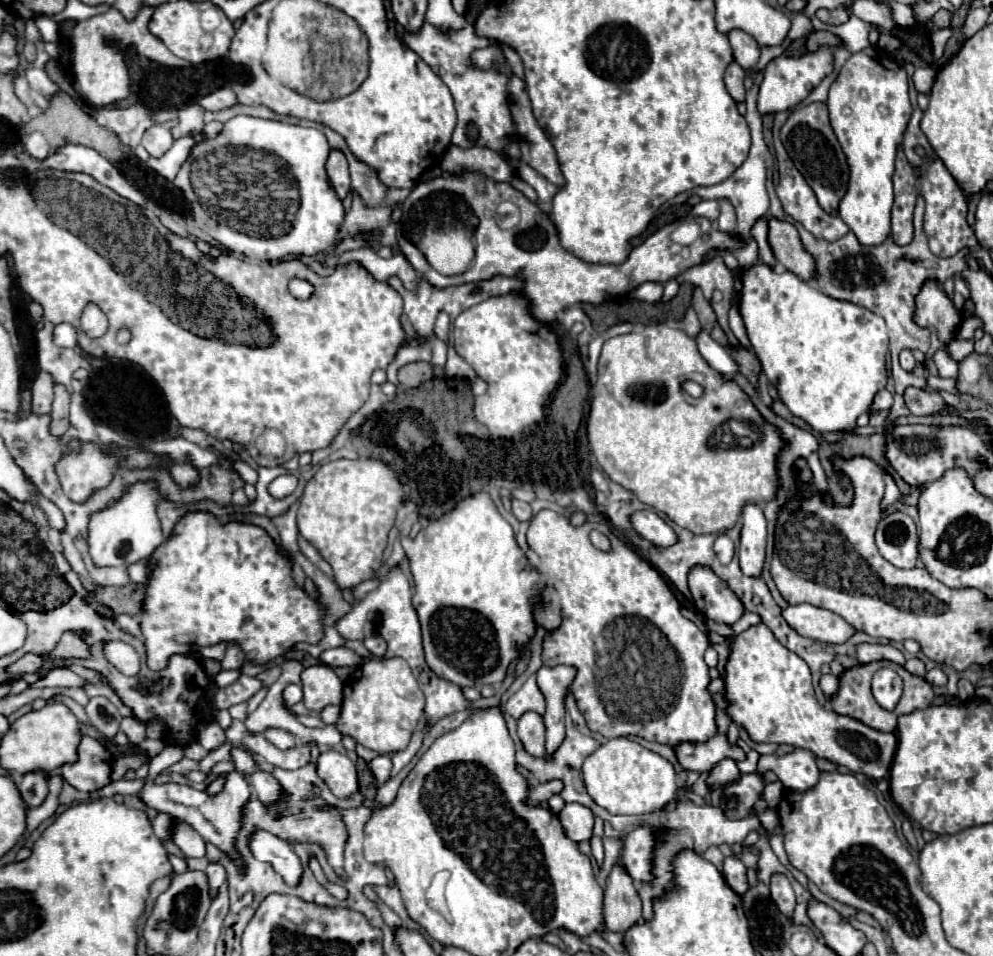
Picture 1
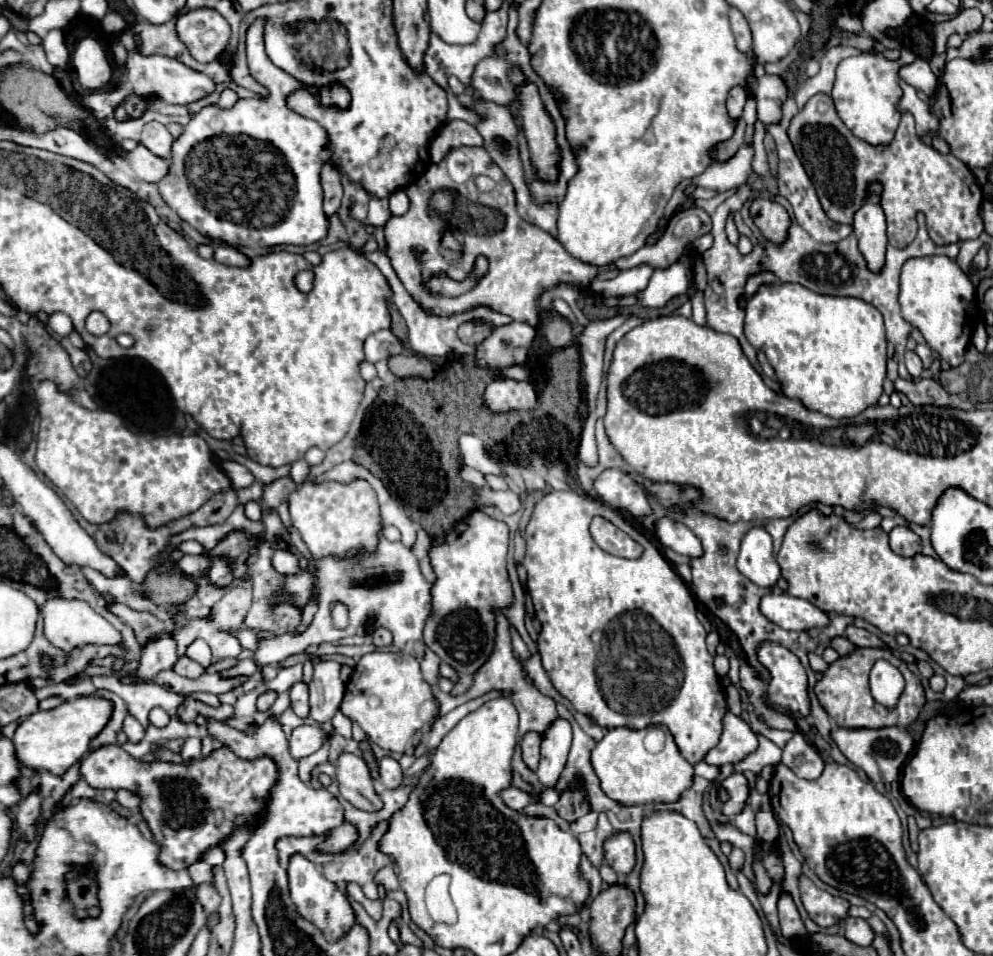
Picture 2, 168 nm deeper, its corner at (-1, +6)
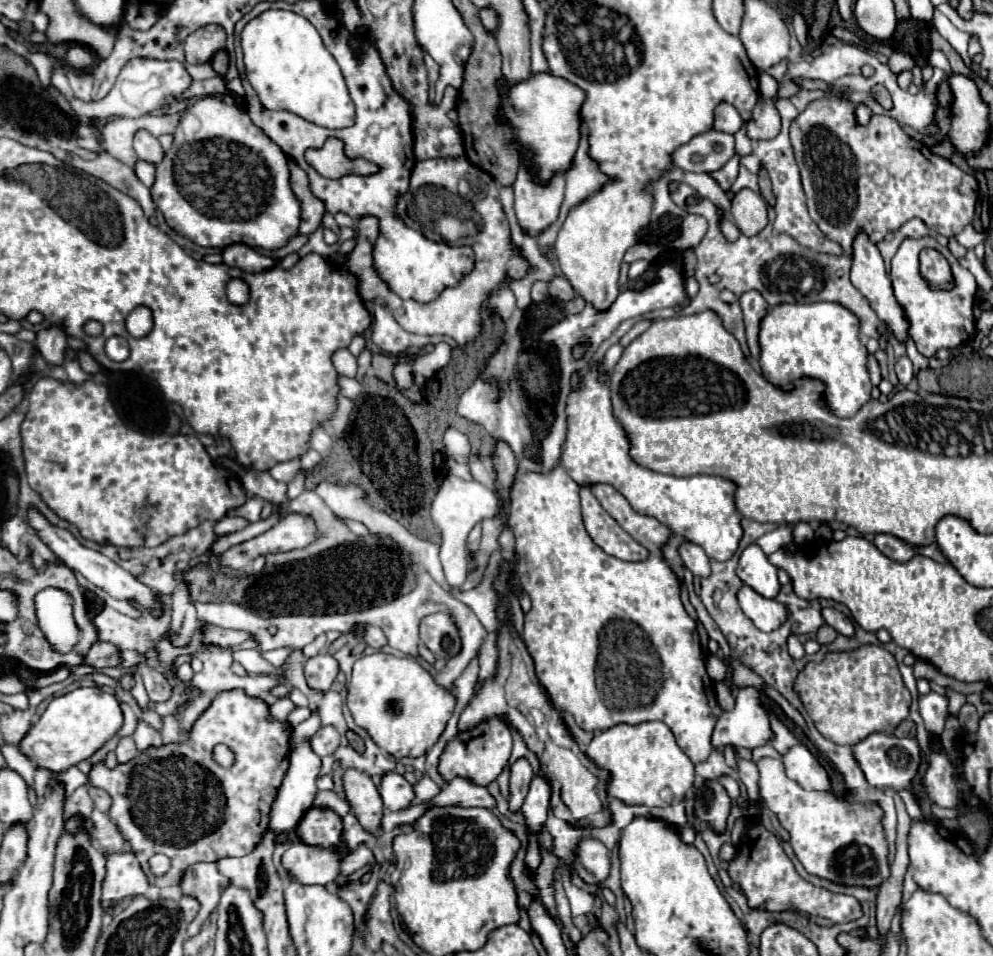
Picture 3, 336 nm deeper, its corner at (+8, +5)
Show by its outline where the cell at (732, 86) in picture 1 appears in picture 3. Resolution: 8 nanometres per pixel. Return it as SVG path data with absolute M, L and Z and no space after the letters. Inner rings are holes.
M721 102L715 108L715 124L713 124L715 130L727 132L727 134L735 134L741 128L741 124L743 124L743 120L741 120L739 112L731 104Z

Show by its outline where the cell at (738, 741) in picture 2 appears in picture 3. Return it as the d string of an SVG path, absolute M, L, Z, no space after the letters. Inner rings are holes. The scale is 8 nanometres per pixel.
M755 688L737 690L735 700L735 708L719 716L711 738L713 748L719 752L725 746L753 750L767 744L773 736L769 728L769 714L763 710Z

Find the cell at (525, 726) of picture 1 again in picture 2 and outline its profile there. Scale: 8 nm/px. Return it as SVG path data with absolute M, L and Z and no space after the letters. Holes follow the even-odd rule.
M526 733L520 747L522 747L522 759L526 763L528 769L536 771L538 769L538 761L540 761L540 737L536 733Z

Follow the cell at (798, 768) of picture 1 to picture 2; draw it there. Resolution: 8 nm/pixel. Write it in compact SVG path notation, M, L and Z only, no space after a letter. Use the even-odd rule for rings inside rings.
M794 733L794 737L788 741L788 745L784 747L782 763L802 779L818 779L824 771L822 757L804 739L802 733Z

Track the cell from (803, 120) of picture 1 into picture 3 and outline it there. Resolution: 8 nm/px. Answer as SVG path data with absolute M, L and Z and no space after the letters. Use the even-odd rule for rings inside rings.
M819 98L809 102L807 108L793 120L791 146L801 170L801 182L813 222L829 240L839 242L847 254L851 254L851 242L859 228L865 228L873 242L881 242L887 234L899 230L901 224L917 216L929 228L953 238L973 220L977 204L977 180L945 158L941 158L941 166L937 166L929 158L935 154L929 148L925 152L923 144L915 144L915 140L905 134L901 124L887 114L873 116L869 126L857 128L853 124L853 104L849 100Z

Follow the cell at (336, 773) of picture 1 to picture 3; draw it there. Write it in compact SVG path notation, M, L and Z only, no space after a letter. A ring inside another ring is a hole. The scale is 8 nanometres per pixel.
M347 768L343 774L343 788L345 800L349 802L351 812L357 816L357 820L365 826L369 834L373 836L379 834L383 804L373 780L365 772L359 772L357 768Z

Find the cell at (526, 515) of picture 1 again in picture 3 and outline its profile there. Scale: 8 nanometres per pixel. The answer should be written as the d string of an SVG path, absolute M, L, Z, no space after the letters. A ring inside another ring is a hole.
M447 476L445 482L441 484L441 488L433 500L433 506L431 506L431 518L441 528L441 534L443 534L439 556L441 556L445 580L449 586L459 588L467 578L467 554L465 554L467 534L471 532L471 528L477 522L495 516L499 512L499 508L501 508L499 496L493 490L485 488L477 480L467 482L467 480L461 480L457 476Z

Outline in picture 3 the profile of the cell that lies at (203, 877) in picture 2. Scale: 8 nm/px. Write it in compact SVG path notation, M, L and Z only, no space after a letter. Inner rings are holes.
M201 862L201 864L193 864L185 870L185 874L181 878L183 894L193 896L201 902L199 916L189 924L189 930L187 930L189 936L195 936L201 930L203 920L215 910L215 906L219 904L219 894L227 884L229 884L229 880L223 874L219 874L215 864Z

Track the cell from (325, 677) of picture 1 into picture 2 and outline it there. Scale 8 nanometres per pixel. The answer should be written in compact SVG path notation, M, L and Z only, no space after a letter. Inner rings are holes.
M324 659L314 665L310 689L310 717L316 723L326 723L340 709L344 697L344 683L340 679L340 663Z

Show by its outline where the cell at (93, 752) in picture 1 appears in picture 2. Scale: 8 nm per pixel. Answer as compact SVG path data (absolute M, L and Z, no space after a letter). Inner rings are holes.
M106 745L88 753L88 757L82 761L80 771L90 787L126 789L140 797L140 813L148 823L154 841L160 845L158 861L174 871L186 869L192 863L200 861L208 849L218 847L224 839L232 835L236 827L256 827L266 811L270 791L278 781L278 767L270 757L240 759L226 745L212 751L206 757L192 759L188 763L166 763L166 761L144 763L128 755L120 745Z

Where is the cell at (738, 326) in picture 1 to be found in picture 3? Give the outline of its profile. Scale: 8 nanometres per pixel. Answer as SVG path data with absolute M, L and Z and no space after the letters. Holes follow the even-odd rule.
M719 212L719 216L721 216L721 232L723 232L723 236L725 236L729 242L735 242L735 240L741 236L739 228L737 228L731 220L723 218L723 214L721 214L721 212Z

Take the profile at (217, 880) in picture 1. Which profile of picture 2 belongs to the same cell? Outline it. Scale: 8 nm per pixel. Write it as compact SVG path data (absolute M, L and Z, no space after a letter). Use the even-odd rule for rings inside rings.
M210 883L198 885L198 887L196 887L196 895L198 895L198 901L202 903L206 915L212 915L212 913L218 909L218 905L220 905L220 895L218 895L218 891L216 891Z

